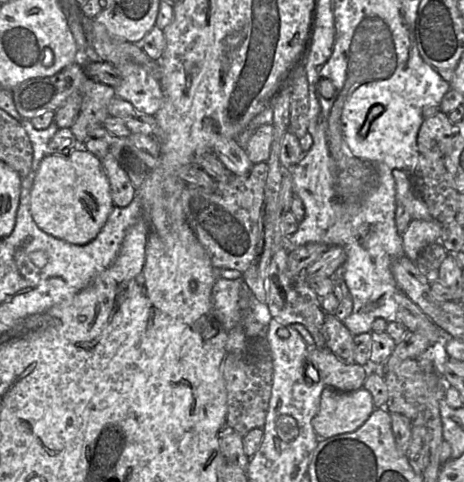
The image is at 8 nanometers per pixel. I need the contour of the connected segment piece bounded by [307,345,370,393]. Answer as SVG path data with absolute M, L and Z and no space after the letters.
M316 345L308 346L307 362L315 367L325 387L344 393L362 388L370 368L357 363L347 364L329 349Z

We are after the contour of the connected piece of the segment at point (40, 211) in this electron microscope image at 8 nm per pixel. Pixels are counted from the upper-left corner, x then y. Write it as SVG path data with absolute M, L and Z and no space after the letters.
M78 146L68 153L47 154L41 160L30 191L30 213L44 232L76 245L92 241L114 207L111 188L100 160Z

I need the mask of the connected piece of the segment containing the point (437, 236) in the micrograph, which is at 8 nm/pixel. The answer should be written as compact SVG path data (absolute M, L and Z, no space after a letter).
M412 219L402 233L405 255L415 261L420 253L430 244L441 241L444 225L438 221Z

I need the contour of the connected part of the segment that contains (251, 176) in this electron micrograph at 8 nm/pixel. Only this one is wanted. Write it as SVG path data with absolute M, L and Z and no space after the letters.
M258 162L245 176L232 174L228 180L216 181L213 191L190 185L183 190L182 205L186 220L215 269L234 269L245 273L251 265L260 236L267 173L267 163Z

